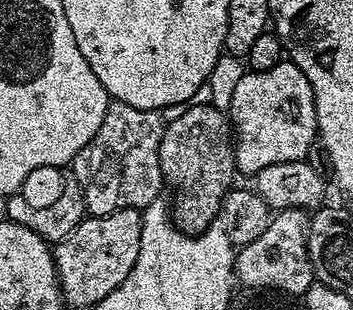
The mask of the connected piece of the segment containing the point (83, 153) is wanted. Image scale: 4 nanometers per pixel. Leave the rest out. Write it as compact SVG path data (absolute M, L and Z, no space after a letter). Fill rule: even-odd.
M110 102L103 117L103 125L99 125L99 133L95 133L95 137L91 137L91 141L79 149L71 164L72 177L83 193L85 209L89 215L106 215L128 207L144 209L162 194L163 180L159 169L159 141L163 130L161 117L158 112L144 111L135 105Z

